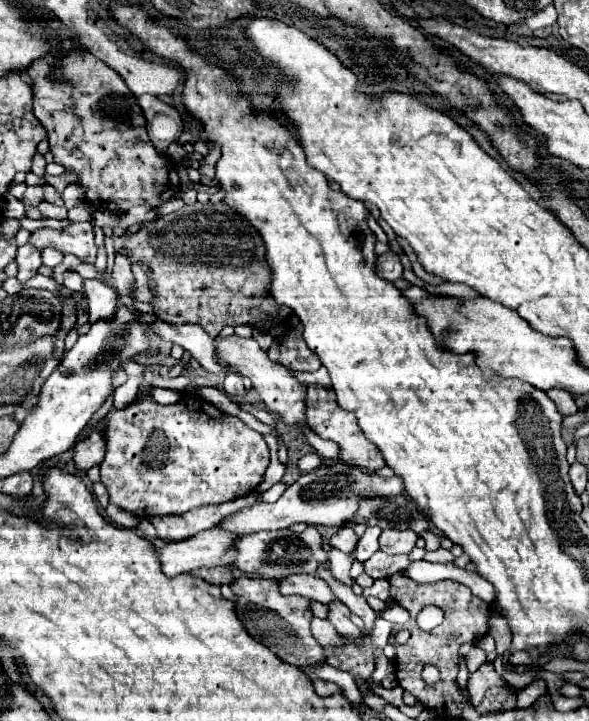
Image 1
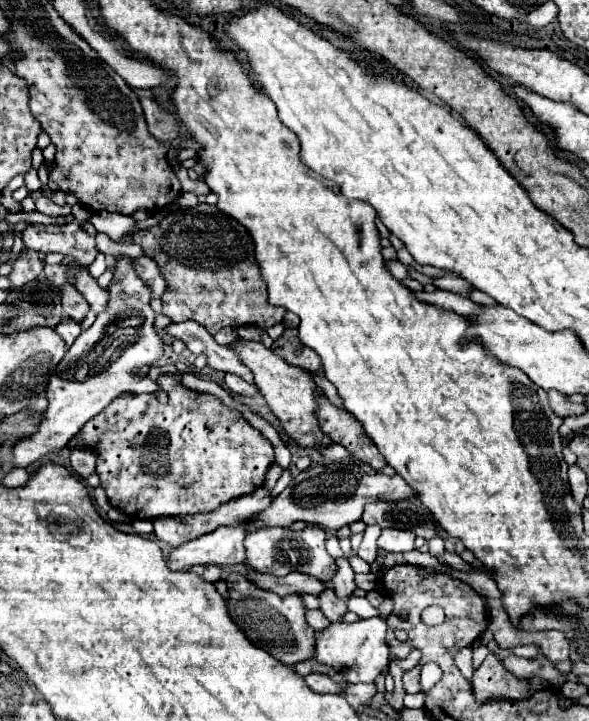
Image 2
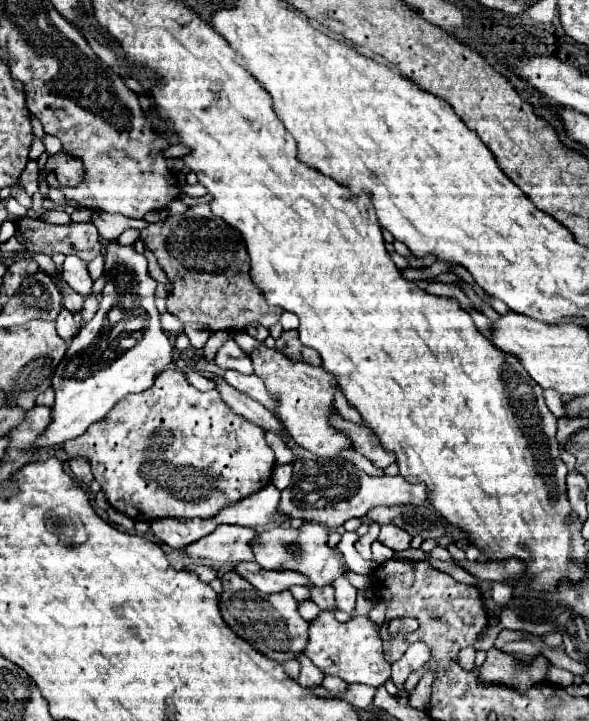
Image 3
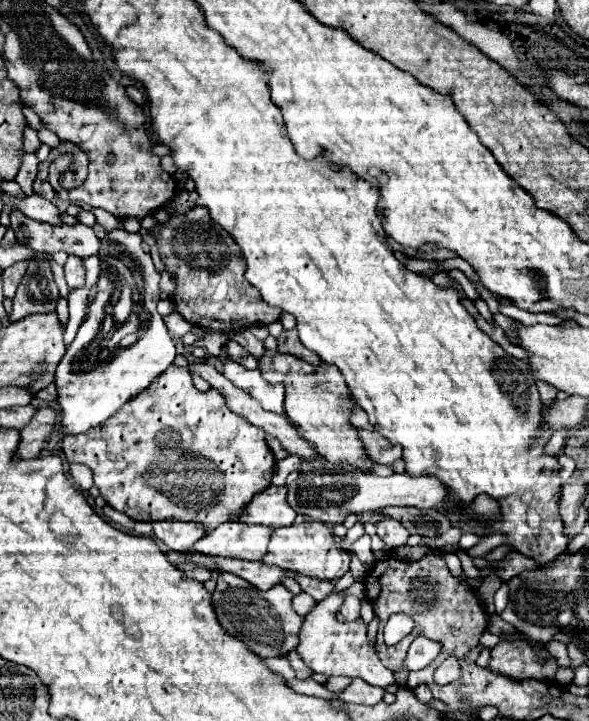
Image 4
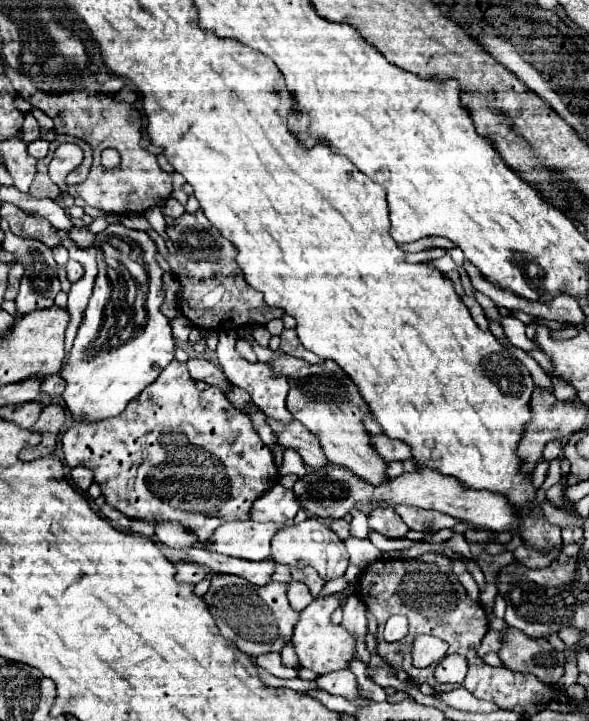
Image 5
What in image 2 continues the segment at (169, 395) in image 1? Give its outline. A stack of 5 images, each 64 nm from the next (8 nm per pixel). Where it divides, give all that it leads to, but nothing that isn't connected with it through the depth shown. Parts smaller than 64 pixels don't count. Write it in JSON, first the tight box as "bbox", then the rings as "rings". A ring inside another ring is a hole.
{"bbox":[14,256,164,468],"rings":[[[128,256],[116,258],[114,278],[108,292],[110,300],[106,308],[96,316],[94,324],[76,338],[56,366],[46,388],[50,404],[40,422],[40,430],[36,430],[32,438],[24,438],[14,446],[14,466],[26,468],[40,456],[64,448],[88,420],[100,414],[120,394],[158,392],[156,382],[150,380],[148,374],[136,374],[138,368],[152,366],[164,356],[164,340],[154,328],[154,310],[150,306],[152,290],[138,276],[134,260]]]}

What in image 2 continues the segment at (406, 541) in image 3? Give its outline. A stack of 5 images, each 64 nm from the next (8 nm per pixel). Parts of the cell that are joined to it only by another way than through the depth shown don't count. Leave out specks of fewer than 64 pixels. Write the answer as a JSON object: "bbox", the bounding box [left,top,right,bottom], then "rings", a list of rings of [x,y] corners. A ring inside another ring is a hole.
{"bbox":[378,528,414,552],"rings":[[[384,528],[378,546],[386,552],[410,552],[414,550],[414,534],[408,534],[406,530],[396,530],[396,528]]]}

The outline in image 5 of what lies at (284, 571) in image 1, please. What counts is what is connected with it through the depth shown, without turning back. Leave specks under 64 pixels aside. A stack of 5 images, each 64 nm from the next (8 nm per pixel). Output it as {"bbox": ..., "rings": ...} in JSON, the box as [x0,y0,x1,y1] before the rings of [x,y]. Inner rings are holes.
{"bbox":[272,518,348,580],"rings":[[[316,518],[284,526],[284,530],[280,530],[276,538],[272,538],[272,560],[286,566],[312,566],[322,580],[344,576],[348,566],[348,554],[344,554],[344,542],[322,520]]]}

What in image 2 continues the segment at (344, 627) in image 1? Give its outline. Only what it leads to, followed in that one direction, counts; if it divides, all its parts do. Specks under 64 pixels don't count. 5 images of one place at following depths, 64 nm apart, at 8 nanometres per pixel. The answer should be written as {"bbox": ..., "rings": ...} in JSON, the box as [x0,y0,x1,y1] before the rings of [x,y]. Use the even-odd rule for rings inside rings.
{"bbox":[318,586,348,622],"rings":[[[328,586],[322,594],[318,594],[318,602],[320,602],[320,610],[324,612],[324,616],[328,620],[334,620],[334,622],[340,622],[342,616],[348,612],[346,604],[340,602],[334,594],[334,590]]]}

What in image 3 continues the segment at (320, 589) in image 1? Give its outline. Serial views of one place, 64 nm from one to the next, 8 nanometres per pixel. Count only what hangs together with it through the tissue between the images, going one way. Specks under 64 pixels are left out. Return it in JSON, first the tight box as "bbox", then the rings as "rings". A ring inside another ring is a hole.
{"bbox":[234,562,310,594],"rings":[[[240,562],[234,566],[234,572],[246,578],[256,590],[264,594],[288,590],[292,584],[300,584],[300,586],[310,584],[308,578],[304,578],[302,574],[296,574],[292,570],[266,570],[260,568],[256,562]]]}

